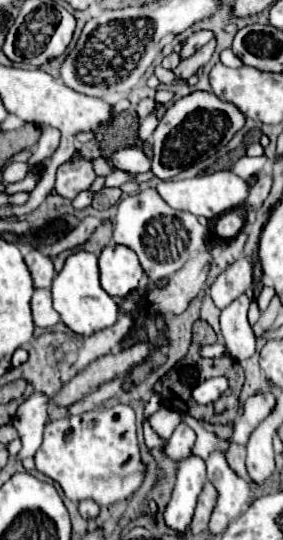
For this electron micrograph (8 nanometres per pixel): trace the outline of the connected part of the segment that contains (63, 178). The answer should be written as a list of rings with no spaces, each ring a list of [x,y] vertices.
[[[74,157],[68,163],[64,163],[62,167],[58,167],[54,189],[58,195],[62,195],[66,199],[74,199],[80,191],[90,189],[94,179],[96,179],[96,173],[92,169],[92,161]]]

